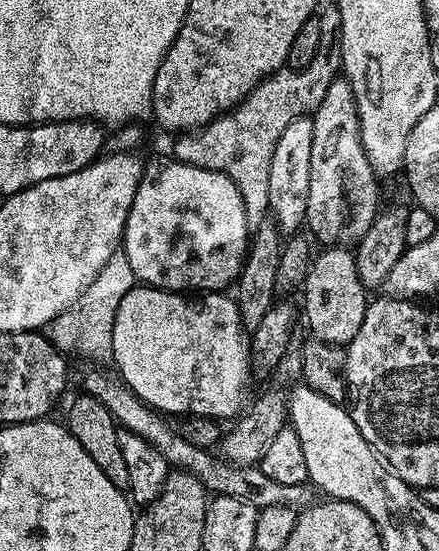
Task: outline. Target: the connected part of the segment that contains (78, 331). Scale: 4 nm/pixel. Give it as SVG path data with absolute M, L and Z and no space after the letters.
M116 252L102 266L96 280L60 316L56 316L48 327L48 337L63 355L79 354L90 362L107 362L112 358L112 328L114 317L120 308L120 300L136 285L129 262L122 252Z

